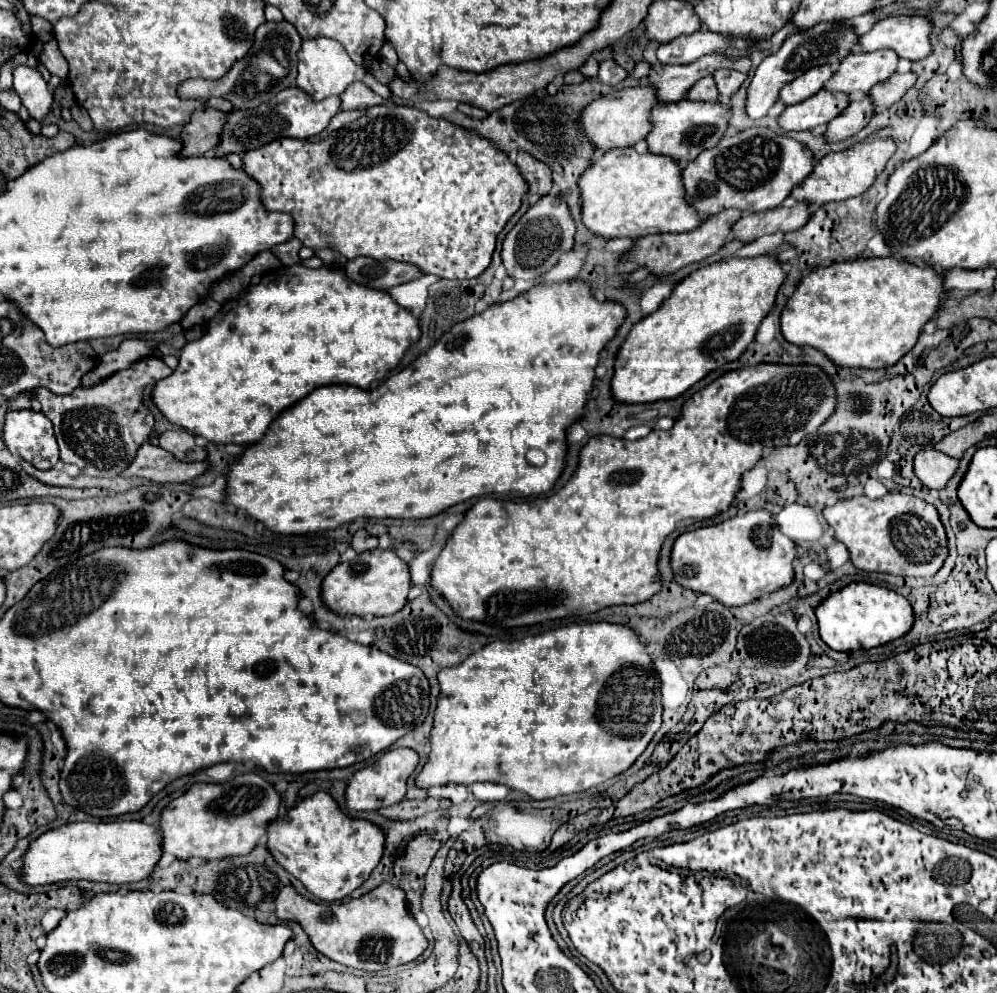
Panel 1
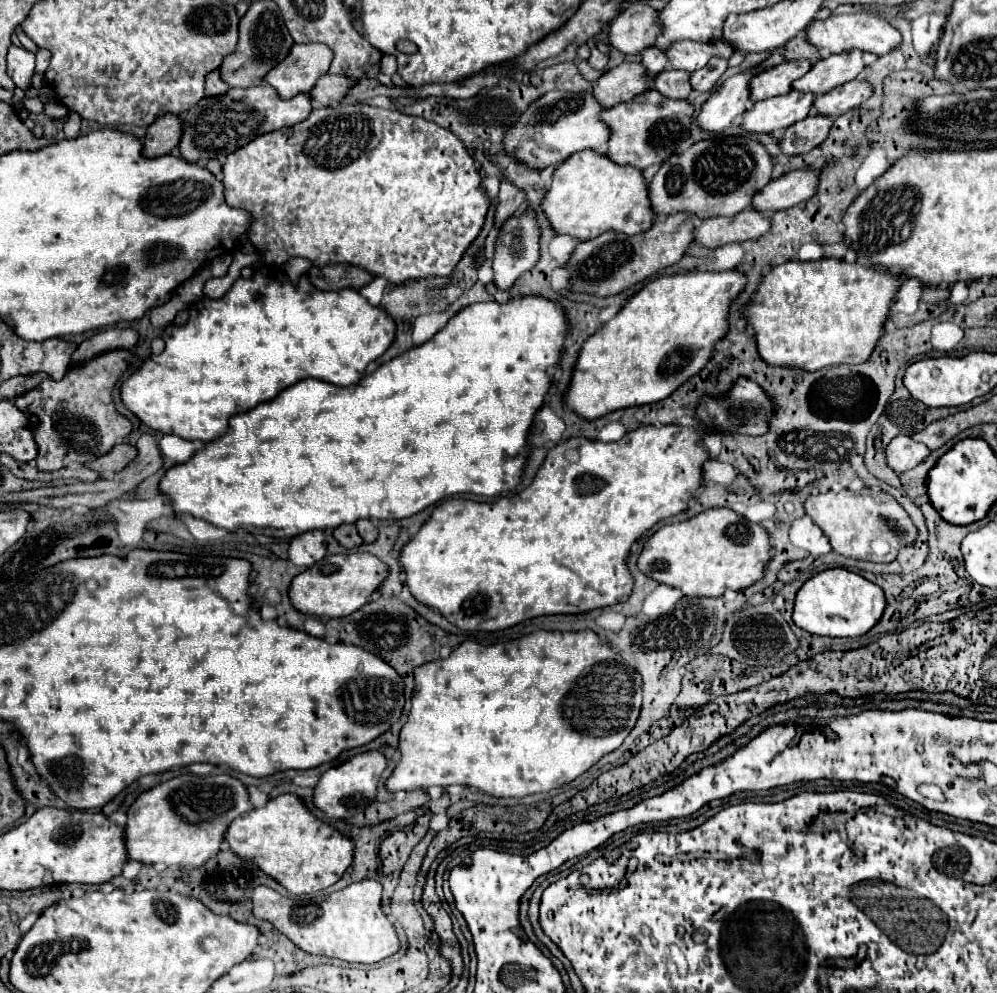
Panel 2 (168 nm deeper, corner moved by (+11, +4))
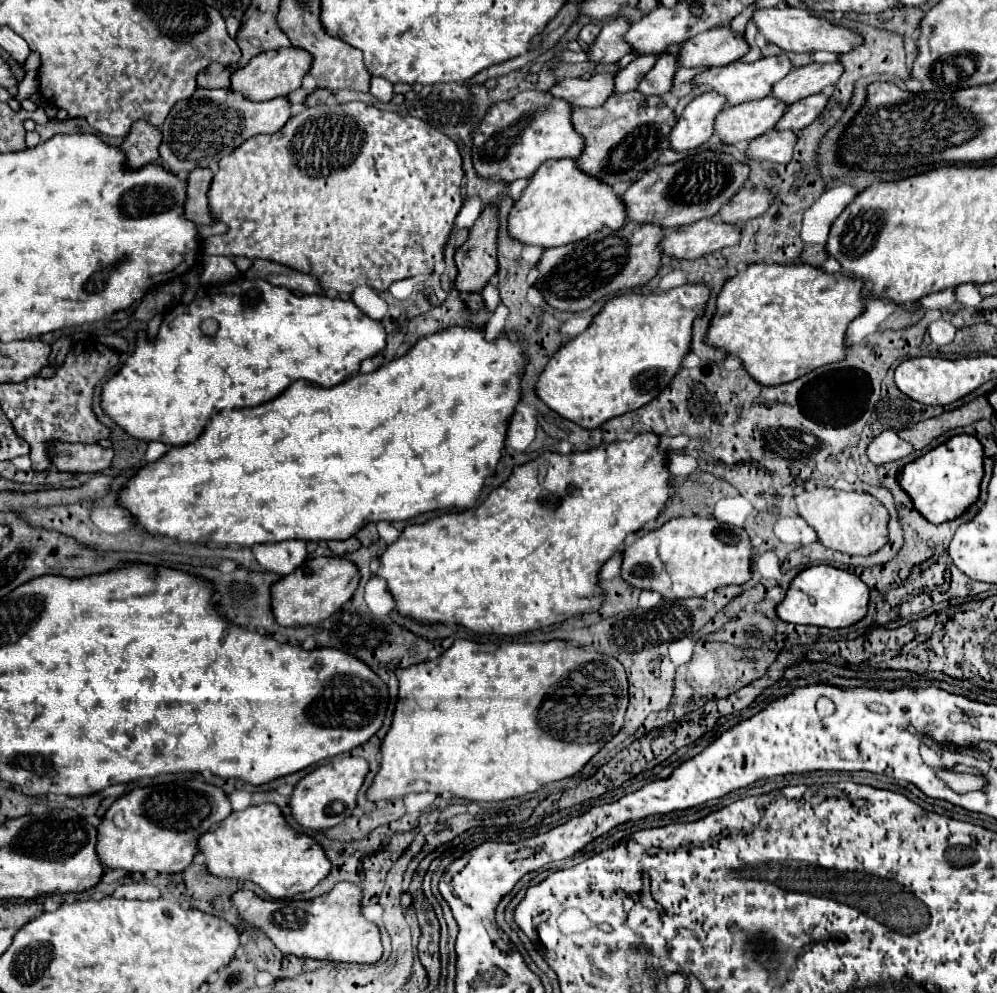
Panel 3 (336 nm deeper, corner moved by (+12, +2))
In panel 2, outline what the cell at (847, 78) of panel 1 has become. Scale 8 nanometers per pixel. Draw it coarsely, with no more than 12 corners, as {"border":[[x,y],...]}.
{"border":[[857,49],[813,63],[793,81],[801,93],[821,95],[865,69]]}

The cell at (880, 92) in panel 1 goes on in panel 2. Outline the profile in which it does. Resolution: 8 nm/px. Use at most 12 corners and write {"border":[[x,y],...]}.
{"border":[[849,81],[817,95],[813,109],[839,117],[871,95],[867,81]]}

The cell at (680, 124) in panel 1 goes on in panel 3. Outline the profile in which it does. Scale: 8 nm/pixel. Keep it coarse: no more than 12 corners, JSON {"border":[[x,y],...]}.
{"border":[[614,93],[574,109],[580,169],[636,181],[670,149],[660,97]]}

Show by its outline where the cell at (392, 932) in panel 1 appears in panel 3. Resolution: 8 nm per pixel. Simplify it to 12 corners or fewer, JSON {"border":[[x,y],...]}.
{"border":[[362,889],[308,901],[236,891],[240,917],[282,953],[376,963]]}

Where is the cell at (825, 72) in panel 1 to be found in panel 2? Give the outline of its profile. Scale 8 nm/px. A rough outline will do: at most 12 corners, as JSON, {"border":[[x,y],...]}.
{"border":[[783,61],[751,77],[749,99],[791,91],[809,61]]}

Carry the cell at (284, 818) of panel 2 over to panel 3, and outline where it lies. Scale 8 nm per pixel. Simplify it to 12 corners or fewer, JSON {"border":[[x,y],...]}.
{"border":[[274,803],[200,837],[212,875],[276,899],[332,871],[324,847]]}

